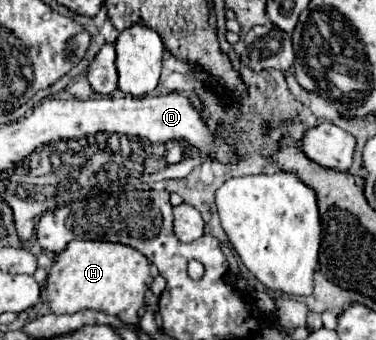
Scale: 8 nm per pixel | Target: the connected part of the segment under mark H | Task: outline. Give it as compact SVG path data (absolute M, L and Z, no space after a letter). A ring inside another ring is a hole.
M70 241L70 245L56 255L54 265L48 271L46 295L52 313L58 315L96 309L118 315L126 323L138 323L138 309L144 305L144 293L150 285L150 263L138 249L110 241Z

